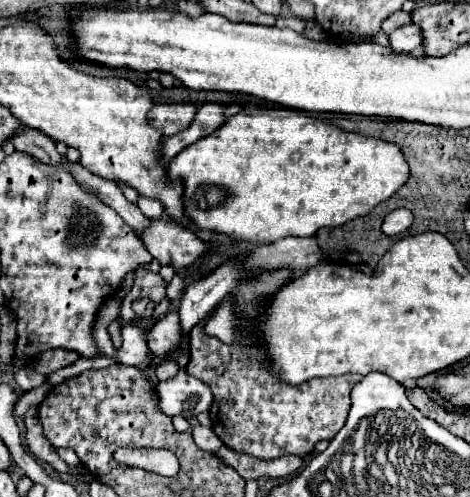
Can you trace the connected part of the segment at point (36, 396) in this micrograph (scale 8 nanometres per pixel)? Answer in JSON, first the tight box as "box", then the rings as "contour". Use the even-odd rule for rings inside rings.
{"box":[16,385,52,419],"contour":[[[42,385],[42,387],[36,387],[36,389],[28,391],[28,393],[24,393],[24,397],[16,403],[16,415],[20,419],[24,419],[26,411],[30,407],[38,407],[42,403],[42,399],[46,399],[46,395],[50,393],[50,389],[52,389],[52,385]]]}

